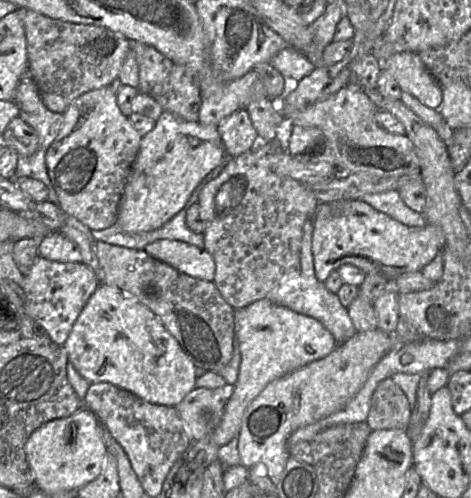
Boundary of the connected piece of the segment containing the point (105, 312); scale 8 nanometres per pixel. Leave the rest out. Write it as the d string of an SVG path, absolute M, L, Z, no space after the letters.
M100 282L63 345L69 362L90 383L110 383L161 406L176 407L196 388L196 366L144 304Z

